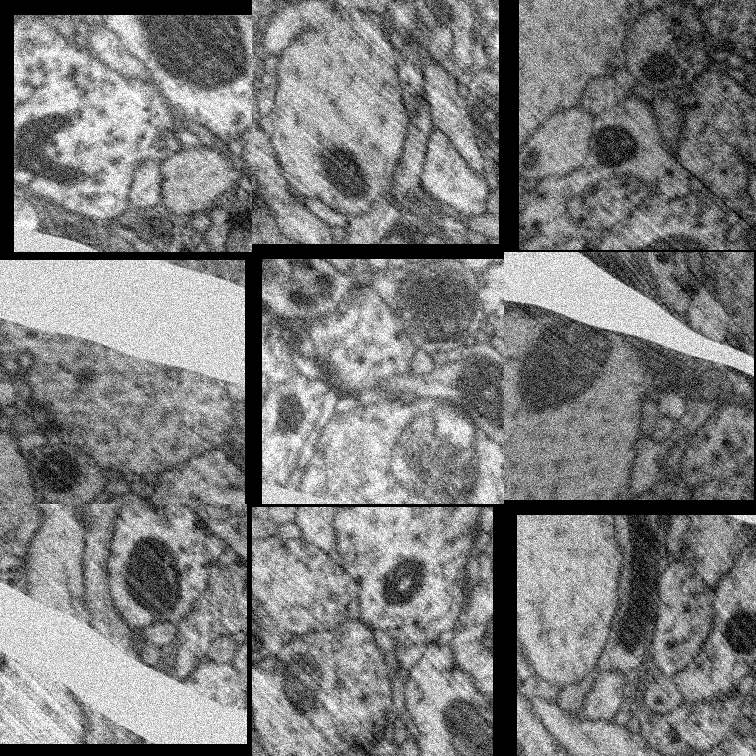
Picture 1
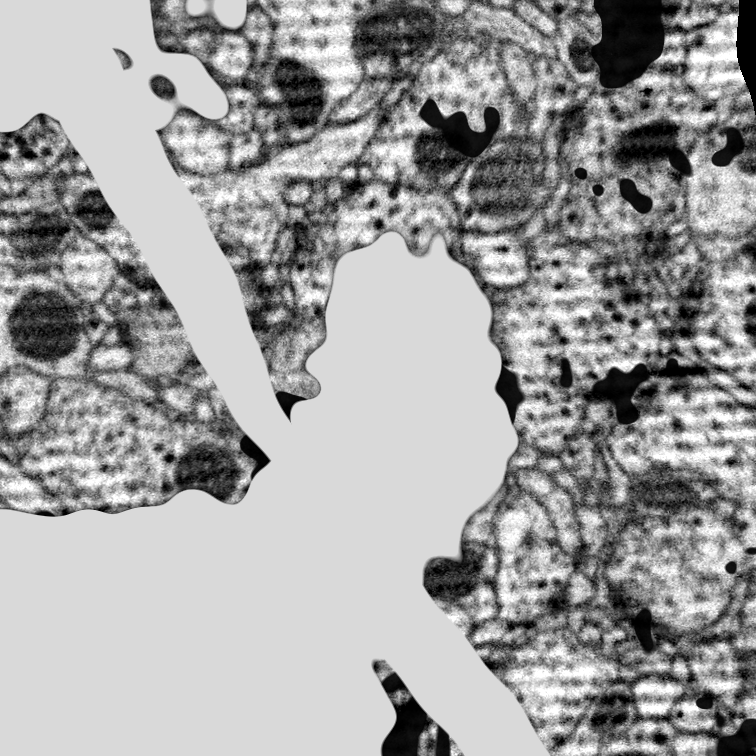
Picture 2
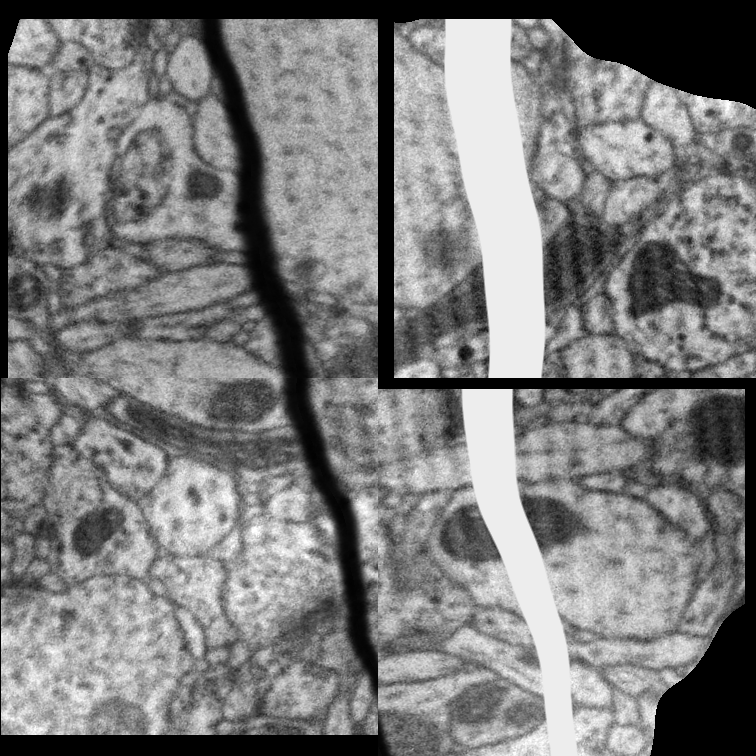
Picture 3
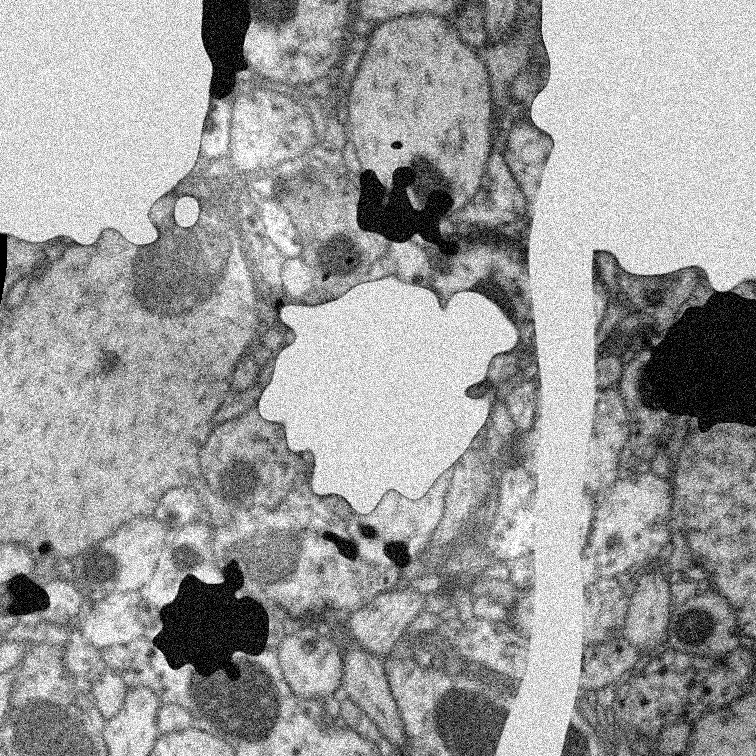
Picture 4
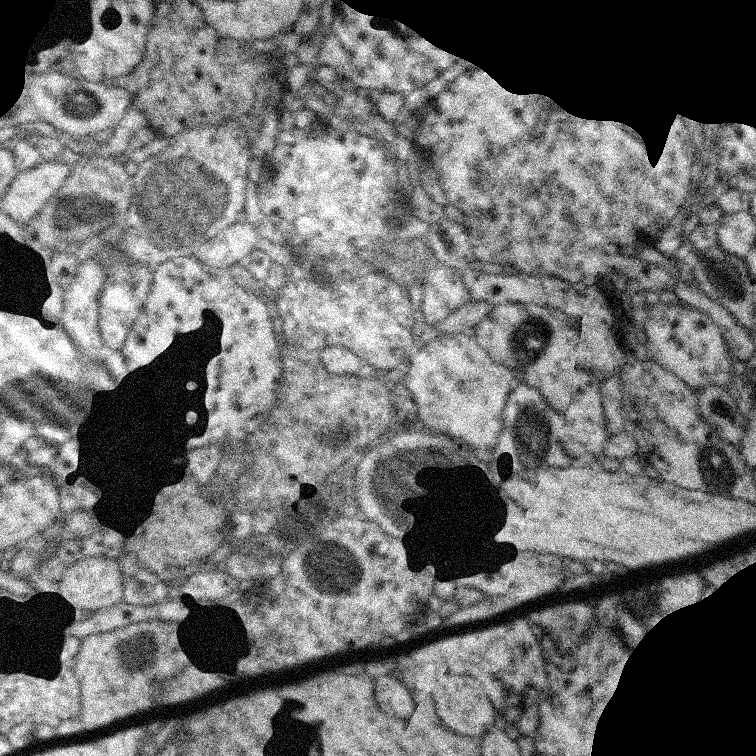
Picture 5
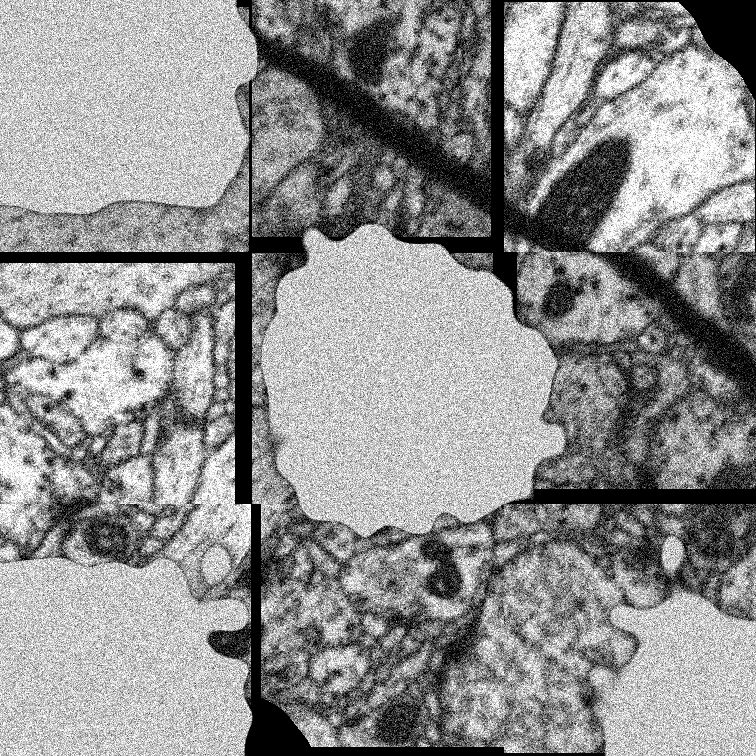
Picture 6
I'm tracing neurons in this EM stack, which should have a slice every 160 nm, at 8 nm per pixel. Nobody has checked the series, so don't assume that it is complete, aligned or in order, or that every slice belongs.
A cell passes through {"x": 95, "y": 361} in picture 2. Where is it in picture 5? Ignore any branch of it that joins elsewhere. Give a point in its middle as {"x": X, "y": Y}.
{"x": 211, "y": 587}

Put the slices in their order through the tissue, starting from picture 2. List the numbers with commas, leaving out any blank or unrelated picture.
2, 5, 6, 3, 1, 4

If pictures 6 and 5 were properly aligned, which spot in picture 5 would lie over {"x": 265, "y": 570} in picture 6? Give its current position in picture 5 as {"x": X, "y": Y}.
{"x": 642, "y": 458}

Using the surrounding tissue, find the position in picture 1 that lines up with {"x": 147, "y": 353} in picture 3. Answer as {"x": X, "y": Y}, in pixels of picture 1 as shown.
{"x": 528, "y": 647}

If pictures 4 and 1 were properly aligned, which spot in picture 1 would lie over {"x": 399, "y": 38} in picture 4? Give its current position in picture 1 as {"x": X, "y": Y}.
{"x": 326, "y": 68}

